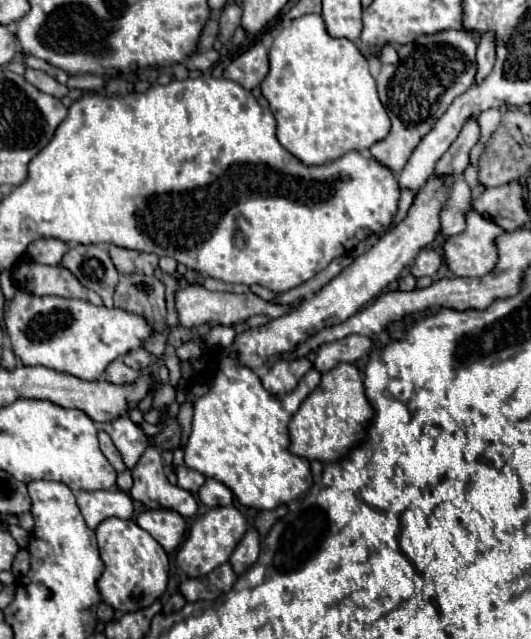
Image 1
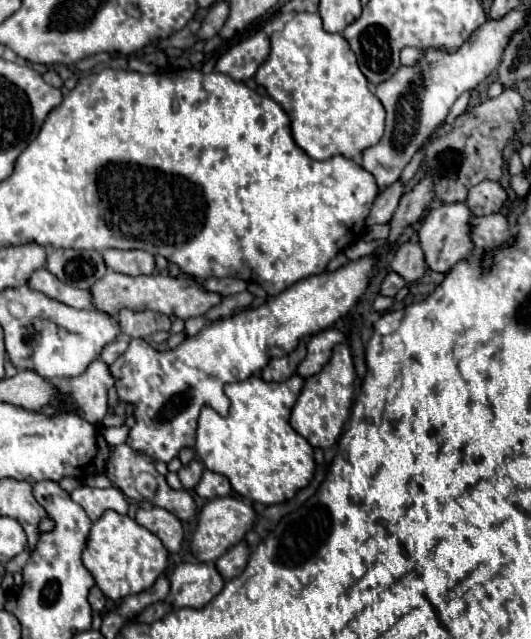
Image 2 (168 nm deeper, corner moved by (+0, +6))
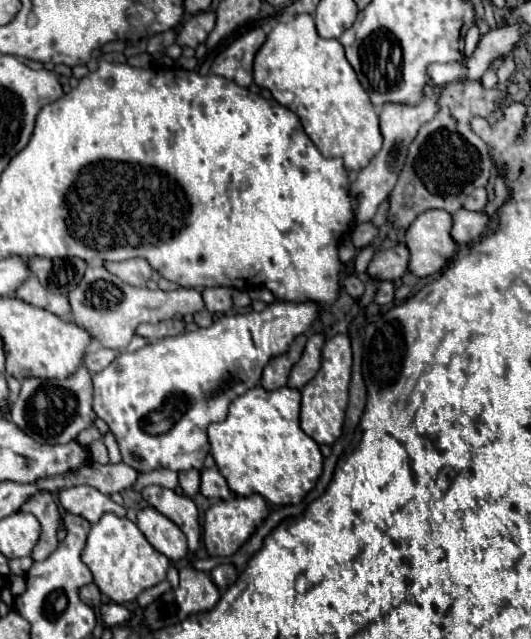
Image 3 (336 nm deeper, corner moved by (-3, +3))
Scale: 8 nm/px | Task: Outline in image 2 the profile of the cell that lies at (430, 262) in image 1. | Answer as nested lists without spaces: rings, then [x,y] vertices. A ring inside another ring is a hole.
[[[404,242],[394,254],[392,270],[398,272],[406,282],[416,282],[426,272],[424,266],[424,254],[416,242]]]

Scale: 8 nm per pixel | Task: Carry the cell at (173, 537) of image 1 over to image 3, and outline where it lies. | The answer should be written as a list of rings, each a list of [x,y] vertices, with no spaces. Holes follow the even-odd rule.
[[[141,509],[137,513],[137,527],[143,531],[147,541],[171,561],[179,561],[187,555],[187,541],[183,531],[157,509]]]

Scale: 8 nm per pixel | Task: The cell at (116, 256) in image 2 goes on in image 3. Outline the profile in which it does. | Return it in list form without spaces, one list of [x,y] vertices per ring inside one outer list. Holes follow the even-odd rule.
[[[127,259],[127,261],[119,261],[119,263],[107,261],[105,269],[111,271],[113,275],[117,275],[119,279],[123,279],[125,283],[137,285],[137,287],[143,287],[153,275],[151,265],[143,259]]]

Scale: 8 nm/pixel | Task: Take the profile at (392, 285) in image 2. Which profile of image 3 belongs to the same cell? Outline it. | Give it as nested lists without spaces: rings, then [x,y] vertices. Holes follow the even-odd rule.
[[[381,281],[377,295],[375,295],[375,303],[379,305],[389,305],[395,299],[395,285],[391,281]]]

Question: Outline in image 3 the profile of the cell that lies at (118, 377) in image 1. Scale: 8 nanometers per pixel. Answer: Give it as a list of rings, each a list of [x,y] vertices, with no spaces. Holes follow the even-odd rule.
[[[81,365],[71,377],[59,379],[25,379],[19,397],[11,407],[11,419],[31,435],[39,443],[67,443],[73,441],[83,429],[95,423],[93,411],[93,389],[91,389],[91,373],[85,365]]]

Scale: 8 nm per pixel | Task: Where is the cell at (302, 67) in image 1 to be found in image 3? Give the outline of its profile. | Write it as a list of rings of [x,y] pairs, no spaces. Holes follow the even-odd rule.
[[[291,4],[275,16],[263,19],[261,27],[266,32],[267,41],[255,55],[255,67],[253,67],[255,83],[259,87],[267,87],[275,97],[275,101],[291,109],[301,119],[305,133],[311,137],[311,141],[323,155],[341,157],[349,171],[359,171],[381,149],[383,135],[379,133],[379,115],[371,105],[367,91],[359,85],[359,79],[355,77],[355,71],[351,69],[349,61],[345,59],[343,45],[337,39],[319,37],[314,14],[294,15],[290,11],[290,6]]]

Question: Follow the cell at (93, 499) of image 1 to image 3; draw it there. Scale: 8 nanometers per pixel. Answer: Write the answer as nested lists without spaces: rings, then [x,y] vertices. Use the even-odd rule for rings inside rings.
[[[89,485],[71,487],[59,493],[61,505],[77,515],[83,515],[89,523],[97,523],[103,513],[113,513],[117,517],[125,517],[125,507],[117,505],[109,495],[99,493]]]

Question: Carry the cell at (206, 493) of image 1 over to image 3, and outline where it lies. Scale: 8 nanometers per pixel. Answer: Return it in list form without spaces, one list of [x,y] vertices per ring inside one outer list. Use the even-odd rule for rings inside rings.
[[[219,469],[201,471],[201,495],[209,499],[231,499],[231,489],[227,487],[227,481]]]

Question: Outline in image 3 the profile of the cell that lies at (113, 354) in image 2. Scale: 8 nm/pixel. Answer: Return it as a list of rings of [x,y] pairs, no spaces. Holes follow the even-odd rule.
[[[91,347],[85,353],[85,367],[91,373],[99,373],[103,371],[121,351],[119,349],[107,349],[107,347]]]

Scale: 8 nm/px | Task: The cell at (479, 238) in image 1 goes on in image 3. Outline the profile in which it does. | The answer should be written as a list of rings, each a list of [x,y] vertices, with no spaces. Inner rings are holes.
[[[429,209],[421,213],[407,229],[407,247],[411,253],[409,271],[417,277],[439,273],[453,259],[457,243],[451,237],[451,213]]]

